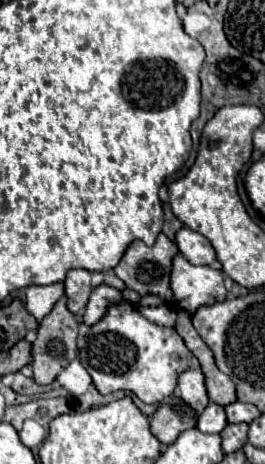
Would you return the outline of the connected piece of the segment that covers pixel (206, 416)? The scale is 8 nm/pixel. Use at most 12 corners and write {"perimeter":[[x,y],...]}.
{"perimeter":[[209,403],[197,419],[203,433],[221,433],[225,411]]}

